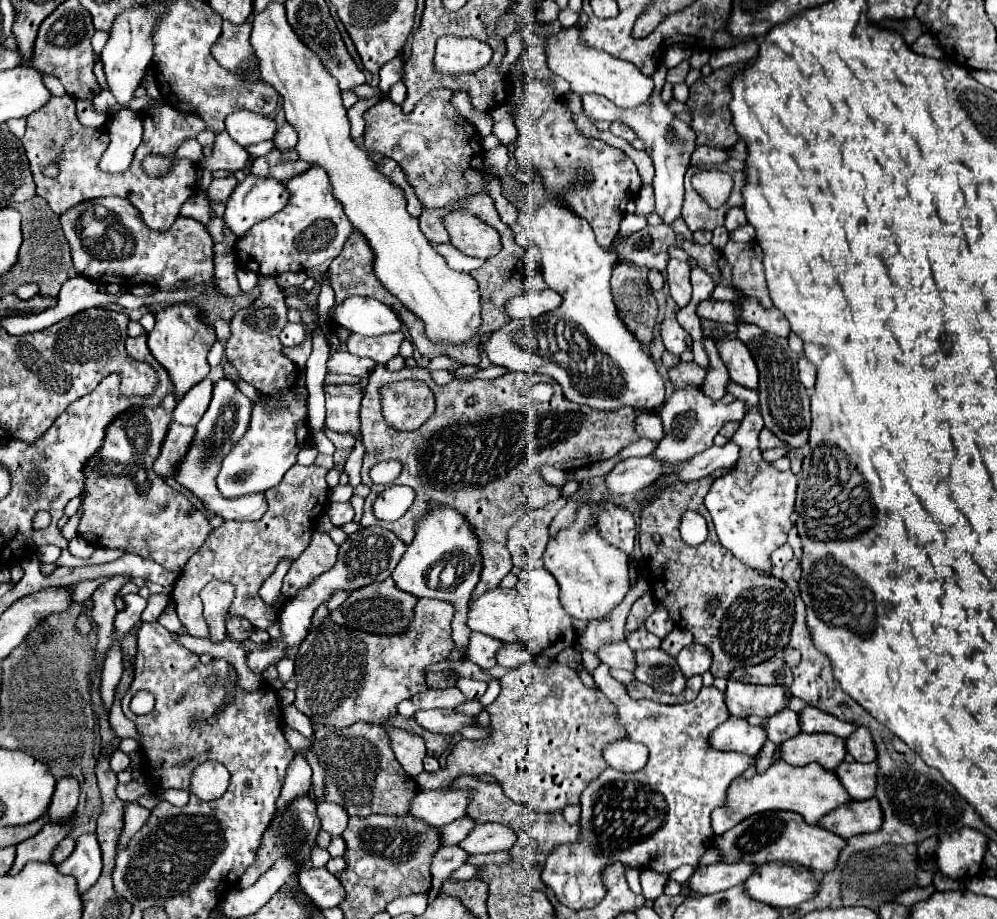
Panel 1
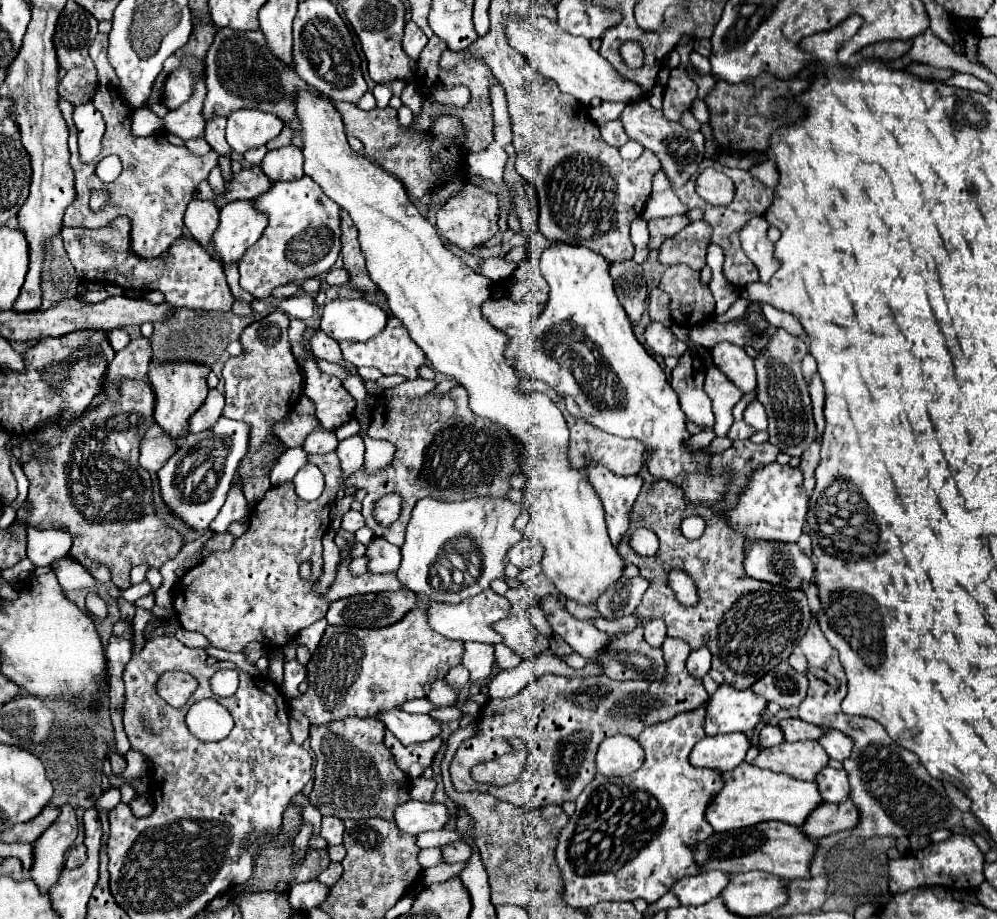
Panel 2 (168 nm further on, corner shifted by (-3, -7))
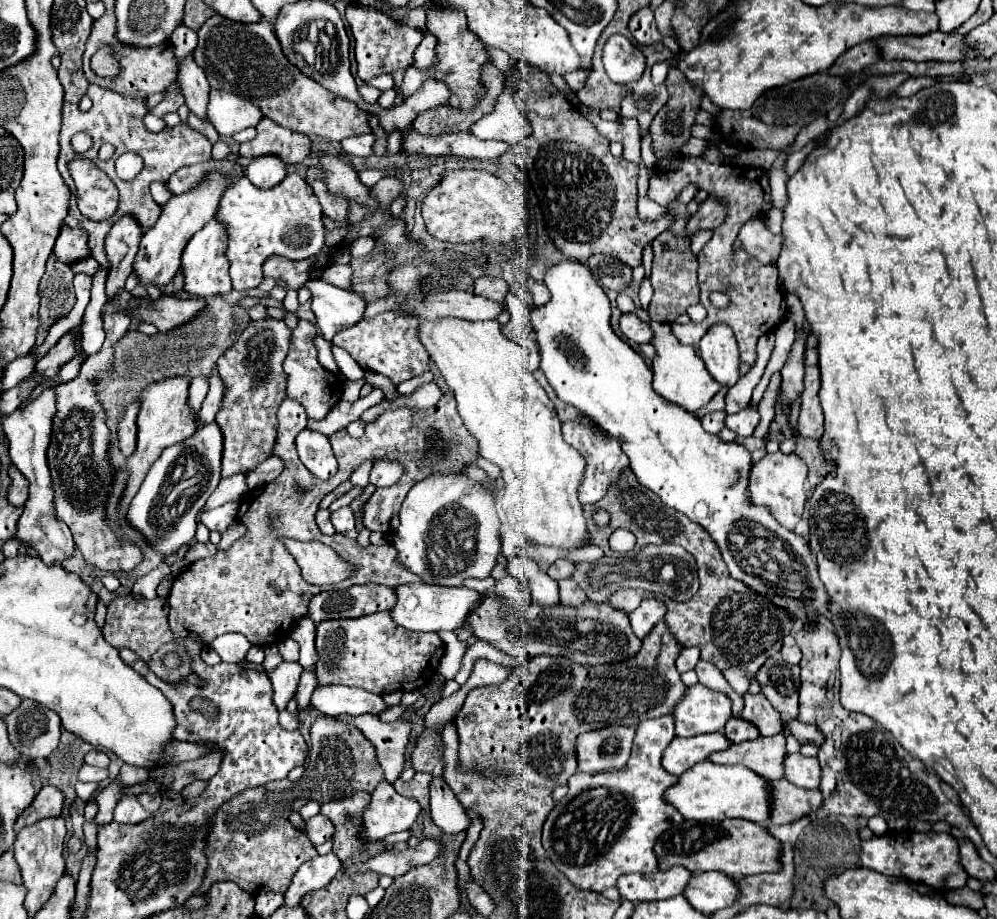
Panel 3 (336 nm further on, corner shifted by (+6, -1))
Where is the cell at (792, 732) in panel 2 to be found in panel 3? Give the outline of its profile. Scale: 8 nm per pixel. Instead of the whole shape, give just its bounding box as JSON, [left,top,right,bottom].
[741,692,783,736]

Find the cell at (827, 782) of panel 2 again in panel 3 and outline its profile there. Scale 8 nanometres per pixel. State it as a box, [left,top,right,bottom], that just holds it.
[785,754,821,788]

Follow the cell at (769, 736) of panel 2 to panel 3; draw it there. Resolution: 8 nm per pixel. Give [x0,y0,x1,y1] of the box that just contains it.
[725,718,761,742]

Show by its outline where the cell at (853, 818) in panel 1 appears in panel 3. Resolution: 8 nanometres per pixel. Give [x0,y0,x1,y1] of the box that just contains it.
[771,780,823,826]

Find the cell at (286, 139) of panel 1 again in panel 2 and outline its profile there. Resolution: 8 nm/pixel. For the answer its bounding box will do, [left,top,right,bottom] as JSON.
[260,146,304,182]

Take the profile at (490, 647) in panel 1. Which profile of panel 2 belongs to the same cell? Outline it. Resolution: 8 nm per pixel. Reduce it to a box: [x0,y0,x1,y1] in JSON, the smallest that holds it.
[462,642,494,680]

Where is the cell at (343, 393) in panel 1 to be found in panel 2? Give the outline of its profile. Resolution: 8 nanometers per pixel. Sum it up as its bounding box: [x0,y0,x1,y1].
[298,328,356,430]

